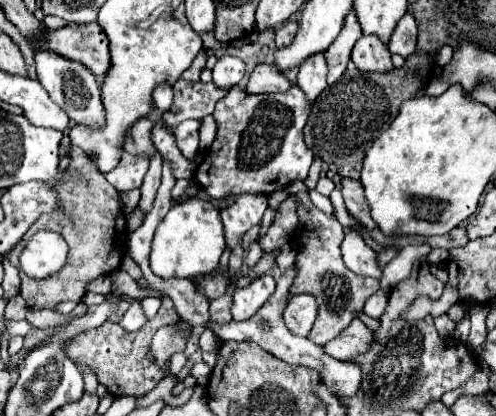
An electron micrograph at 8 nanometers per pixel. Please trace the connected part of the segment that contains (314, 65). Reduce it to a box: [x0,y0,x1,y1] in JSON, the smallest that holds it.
[297,54,327,102]

